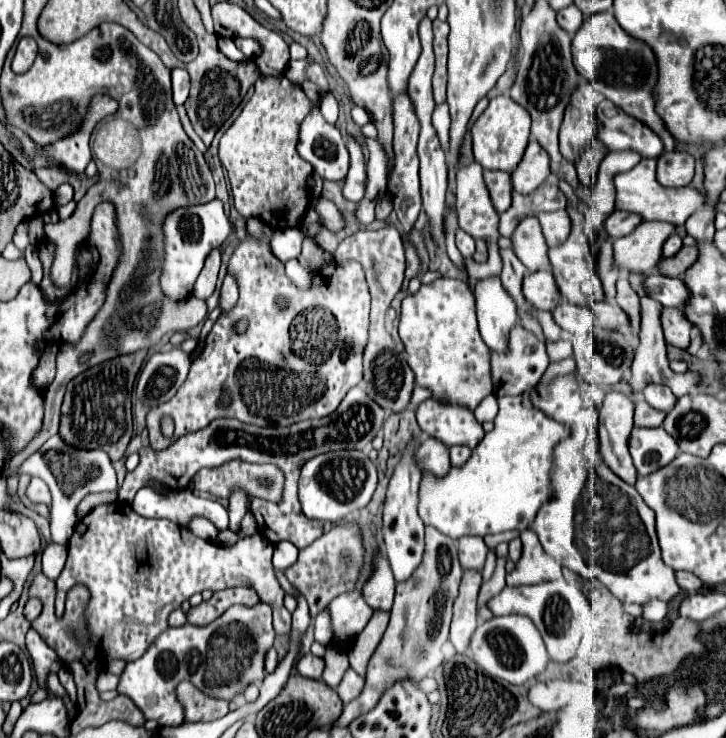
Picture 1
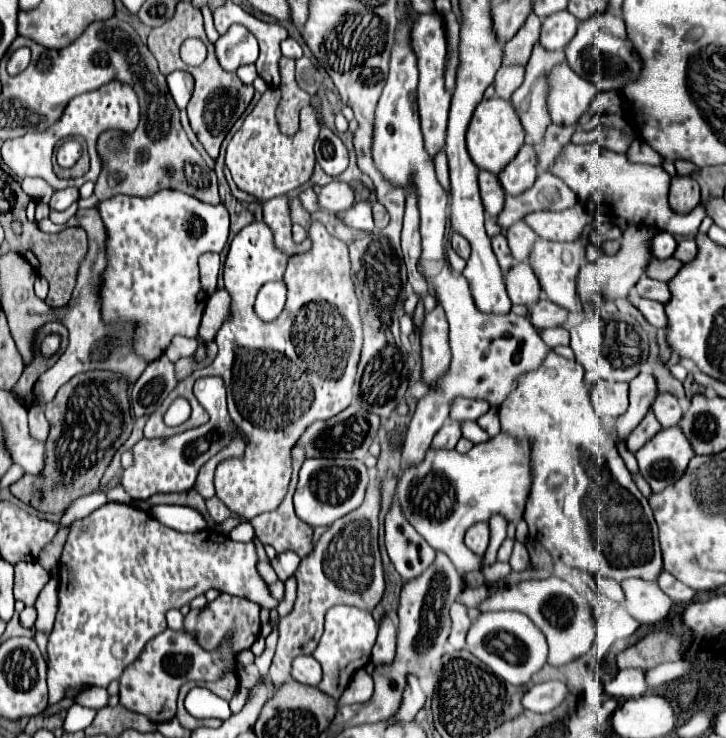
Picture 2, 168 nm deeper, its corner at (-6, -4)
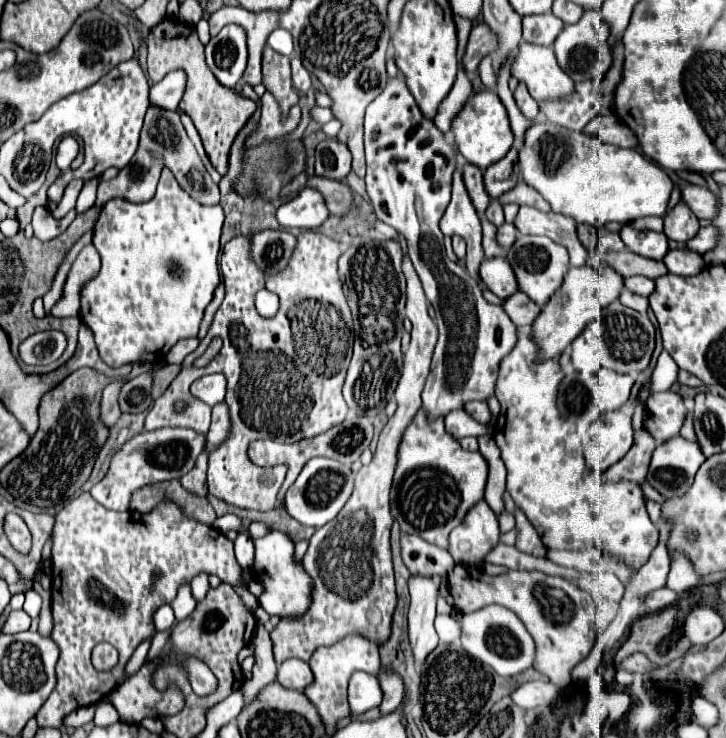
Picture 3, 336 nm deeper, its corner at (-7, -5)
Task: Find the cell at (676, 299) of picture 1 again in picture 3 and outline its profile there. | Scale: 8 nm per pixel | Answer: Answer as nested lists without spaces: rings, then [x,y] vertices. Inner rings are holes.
[[[630,276],[630,278],[624,278],[624,286],[634,292],[634,294],[640,294],[640,296],[650,296],[652,290],[654,290],[654,282],[646,276]]]

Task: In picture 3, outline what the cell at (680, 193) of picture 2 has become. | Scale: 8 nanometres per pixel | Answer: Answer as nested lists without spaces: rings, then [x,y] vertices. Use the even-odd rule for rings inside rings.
[[[678,202],[678,206],[664,216],[664,234],[668,240],[686,244],[696,236],[698,228],[698,218],[692,218],[692,212],[688,212],[684,202]]]

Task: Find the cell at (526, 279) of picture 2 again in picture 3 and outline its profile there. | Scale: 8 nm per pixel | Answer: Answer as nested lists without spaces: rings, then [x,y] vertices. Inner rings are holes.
[[[484,258],[478,276],[486,288],[502,300],[516,292],[516,278],[512,278],[512,268],[504,258]]]

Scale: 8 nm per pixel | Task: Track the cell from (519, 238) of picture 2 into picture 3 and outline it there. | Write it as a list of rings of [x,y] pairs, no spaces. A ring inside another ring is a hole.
[[[502,224],[496,232],[496,242],[502,246],[502,248],[508,248],[512,246],[512,242],[516,240],[516,228],[512,224]]]

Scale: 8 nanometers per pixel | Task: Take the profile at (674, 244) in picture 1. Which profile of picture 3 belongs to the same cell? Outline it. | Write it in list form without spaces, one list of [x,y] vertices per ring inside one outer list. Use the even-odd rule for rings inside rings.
[[[626,224],[620,230],[622,242],[626,244],[628,250],[652,258],[652,260],[662,260],[664,254],[668,252],[668,238],[664,238],[662,232],[652,232],[652,230],[636,230],[630,224]]]

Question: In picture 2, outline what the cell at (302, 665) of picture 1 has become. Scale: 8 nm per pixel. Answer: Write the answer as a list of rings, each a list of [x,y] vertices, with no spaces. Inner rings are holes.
[[[297,657],[293,661],[293,671],[291,671],[293,679],[297,679],[299,683],[305,685],[319,685],[321,681],[321,665],[319,661],[315,661],[315,657]]]

